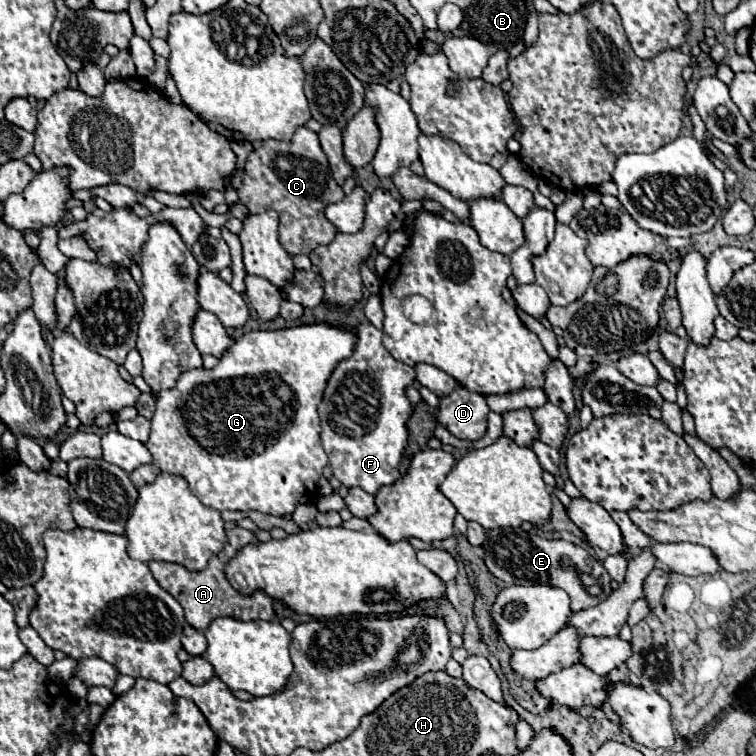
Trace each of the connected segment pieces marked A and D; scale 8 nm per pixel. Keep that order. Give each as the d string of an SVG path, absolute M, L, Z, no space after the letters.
M232 528L232 530L226 530L226 536L228 536L228 544L226 548L220 552L220 554L214 554L210 558L210 564L204 568L204 570L198 570L198 572L192 572L180 564L170 564L170 562L148 562L148 568L154 576L154 580L158 580L158 584L170 592L170 596L174 596L180 606L184 608L186 612L186 622L204 632L208 628L208 624L214 620L214 618L236 618L236 620L242 620L242 622L250 622L250 620L274 620L274 600L268 598L264 592L256 592L252 596L244 596L240 592L236 592L230 582L226 580L224 576L224 564L246 544L254 542L254 534L250 530L244 530L244 528Z
M458 386L452 394L440 398L436 422L460 440L480 440L488 426L488 404L482 394Z

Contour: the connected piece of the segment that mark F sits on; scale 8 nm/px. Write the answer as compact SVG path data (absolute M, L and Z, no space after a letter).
M362 322L354 354L334 368L318 406L322 446L330 458L332 474L344 486L358 486L368 494L376 494L380 486L392 484L400 476L398 464L408 440L406 420L412 412L404 388L414 378L414 368L398 362L384 348L382 332L370 322Z

